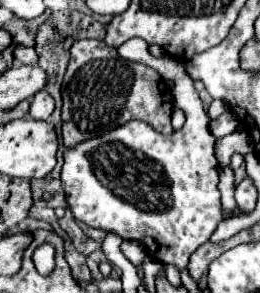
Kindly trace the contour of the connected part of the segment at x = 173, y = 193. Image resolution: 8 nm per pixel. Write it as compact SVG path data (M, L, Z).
M138 37L121 44L119 56L145 64L157 70L161 78L175 82L173 96L177 108L185 112L185 124L181 130L163 136L147 122L129 120L119 128L83 140L83 144L75 148L67 148L61 170L65 198L75 220L105 232L115 232L123 240L137 240L145 244L147 252L159 262L175 264L183 270L189 264L189 256L211 238L223 220L221 194L217 188L217 139L207 128L209 118L183 64L171 60L171 56L151 56L149 45Z

